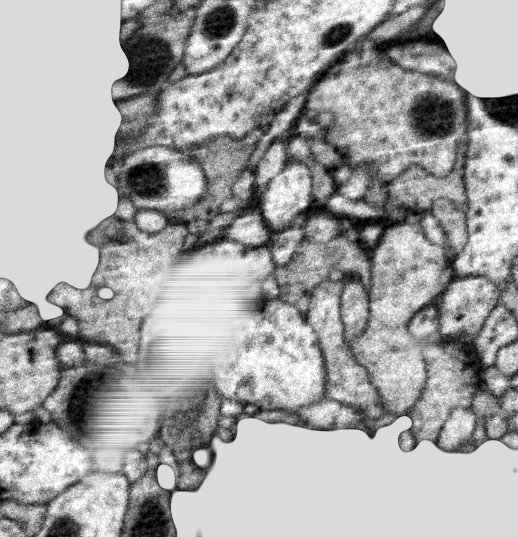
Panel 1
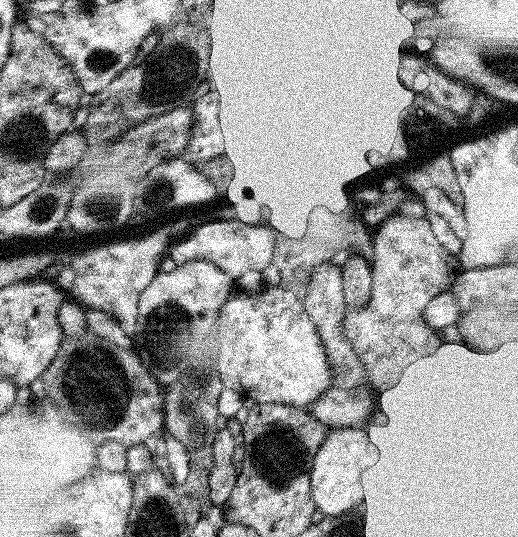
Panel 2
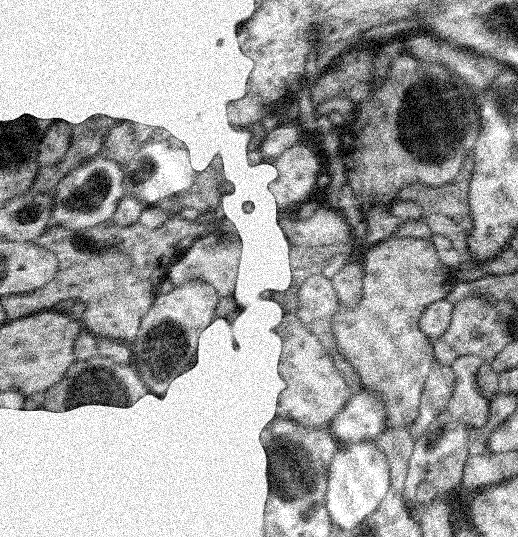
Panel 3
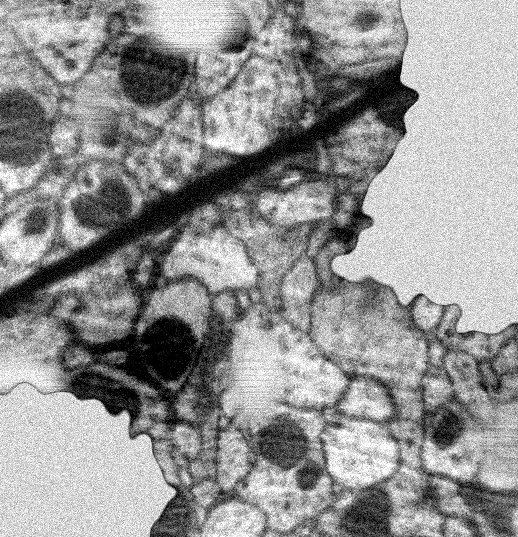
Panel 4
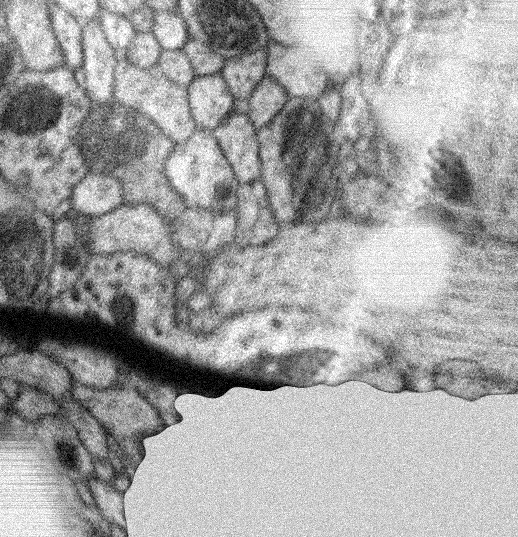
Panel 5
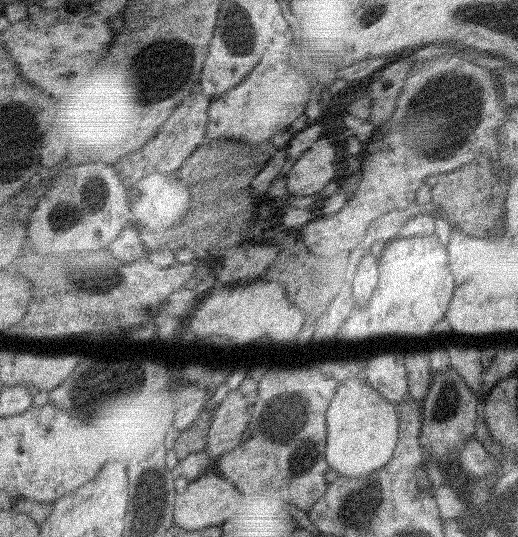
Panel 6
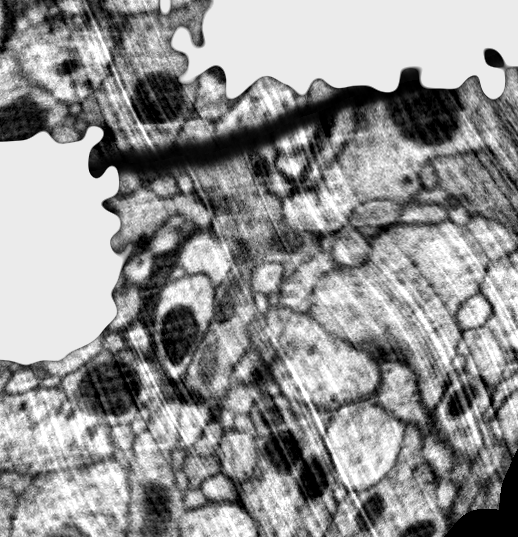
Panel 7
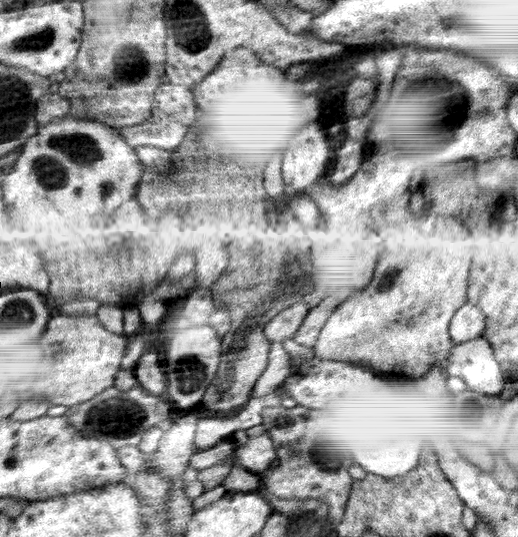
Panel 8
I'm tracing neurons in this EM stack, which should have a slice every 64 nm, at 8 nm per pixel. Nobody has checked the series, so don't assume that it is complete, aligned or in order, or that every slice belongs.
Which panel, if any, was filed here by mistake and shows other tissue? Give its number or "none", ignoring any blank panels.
5

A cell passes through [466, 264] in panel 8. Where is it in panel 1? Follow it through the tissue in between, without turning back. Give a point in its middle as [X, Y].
[409, 272]

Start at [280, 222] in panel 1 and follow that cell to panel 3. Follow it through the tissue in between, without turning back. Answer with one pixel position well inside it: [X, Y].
[293, 174]

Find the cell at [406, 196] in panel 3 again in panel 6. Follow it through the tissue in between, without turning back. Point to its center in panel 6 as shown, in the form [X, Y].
[469, 198]

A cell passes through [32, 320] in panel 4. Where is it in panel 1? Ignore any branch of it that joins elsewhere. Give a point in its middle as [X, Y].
[22, 371]

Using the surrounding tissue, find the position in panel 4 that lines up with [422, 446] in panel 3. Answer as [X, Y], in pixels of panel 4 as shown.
[432, 440]

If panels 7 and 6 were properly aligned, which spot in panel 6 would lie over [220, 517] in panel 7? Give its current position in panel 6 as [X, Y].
[203, 490]

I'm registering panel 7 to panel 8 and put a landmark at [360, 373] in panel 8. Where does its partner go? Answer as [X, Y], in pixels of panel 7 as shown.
[356, 353]

